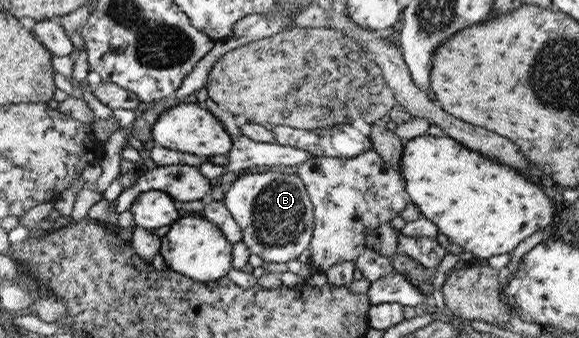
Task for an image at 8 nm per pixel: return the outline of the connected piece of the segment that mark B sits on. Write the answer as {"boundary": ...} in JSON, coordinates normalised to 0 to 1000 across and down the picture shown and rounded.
{"boundary":[[[466,506],[418,518],[397,547],[382,598],[415,672],[416,716],[434,754],[449,760],[453,772],[494,778],[511,769],[532,734],[541,612],[515,521]]]}

